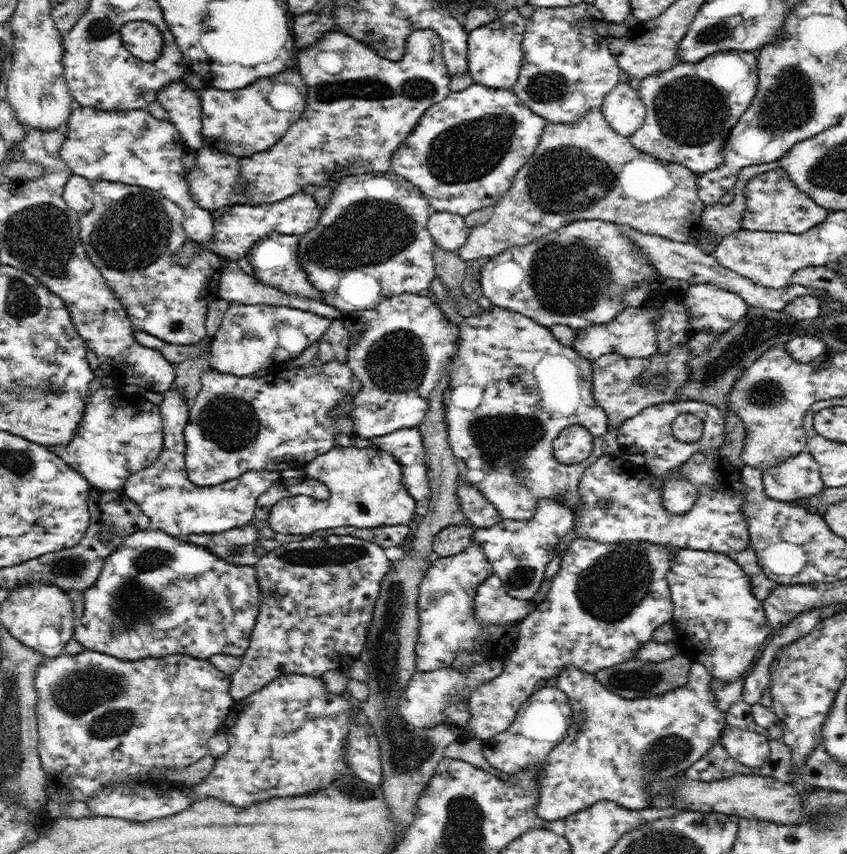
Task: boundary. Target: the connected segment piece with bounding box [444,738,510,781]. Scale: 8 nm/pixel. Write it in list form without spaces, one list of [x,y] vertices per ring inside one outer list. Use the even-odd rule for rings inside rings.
[[[480,739],[456,740],[447,746],[444,756],[454,760],[465,760],[476,766],[476,768],[495,774],[502,781],[509,781],[509,774],[494,768],[492,764],[488,763],[483,755],[482,740]]]

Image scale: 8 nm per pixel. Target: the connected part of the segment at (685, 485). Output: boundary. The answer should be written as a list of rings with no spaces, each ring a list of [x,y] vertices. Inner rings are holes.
[[[670,477],[663,483],[663,507],[670,514],[686,514],[694,506],[696,498],[698,498],[696,485],[682,479],[682,477]]]

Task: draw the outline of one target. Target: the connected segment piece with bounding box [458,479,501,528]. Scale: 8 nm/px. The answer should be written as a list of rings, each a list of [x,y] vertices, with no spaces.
[[[461,479],[458,480],[458,499],[462,513],[475,528],[490,528],[500,522],[498,509],[475,486]]]

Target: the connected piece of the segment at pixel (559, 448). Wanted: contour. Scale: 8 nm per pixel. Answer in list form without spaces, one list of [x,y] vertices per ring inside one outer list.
[[[572,425],[564,429],[553,441],[556,461],[573,465],[586,460],[592,452],[592,433],[582,425]]]

